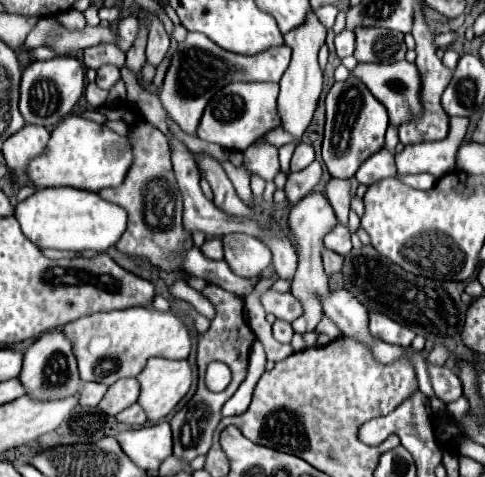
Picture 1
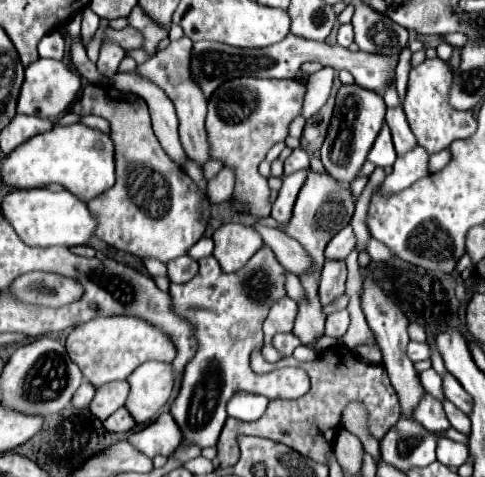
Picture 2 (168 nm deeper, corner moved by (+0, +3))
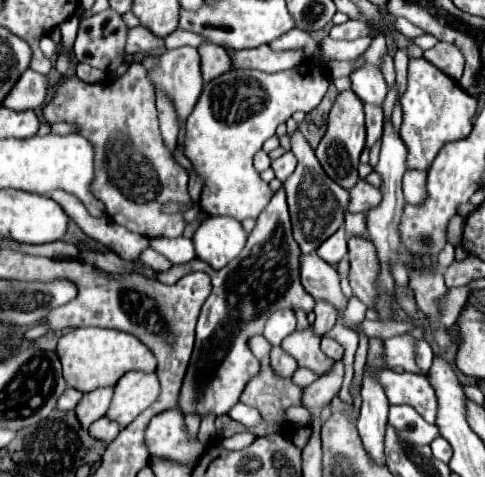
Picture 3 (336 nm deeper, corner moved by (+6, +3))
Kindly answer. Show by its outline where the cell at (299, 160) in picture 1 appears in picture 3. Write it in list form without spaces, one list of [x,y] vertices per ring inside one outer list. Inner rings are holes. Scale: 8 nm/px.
[[[287,151],[287,153],[281,155],[279,159],[275,159],[275,161],[271,163],[271,167],[273,167],[273,171],[275,171],[275,177],[283,183],[283,181],[295,171],[297,159],[295,159],[295,155],[293,155],[291,151]]]

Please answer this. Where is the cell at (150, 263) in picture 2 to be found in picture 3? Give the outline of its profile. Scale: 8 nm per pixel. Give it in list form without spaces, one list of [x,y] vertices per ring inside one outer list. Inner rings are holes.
[[[57,189],[55,193],[51,193],[49,197],[55,199],[65,209],[65,213],[89,237],[93,237],[95,241],[99,241],[105,247],[109,247],[121,259],[125,259],[125,261],[137,261],[139,255],[141,255],[141,251],[145,251],[149,247],[149,239],[147,237],[141,237],[137,233],[127,231],[125,227],[109,221],[109,217],[101,217],[101,219],[91,217],[77,197],[73,197],[73,195],[69,195],[69,193],[61,191],[61,189]]]

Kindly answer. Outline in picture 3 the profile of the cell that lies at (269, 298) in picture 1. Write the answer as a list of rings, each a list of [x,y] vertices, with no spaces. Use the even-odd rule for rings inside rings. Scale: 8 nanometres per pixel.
[[[279,309],[267,319],[263,335],[271,345],[279,345],[295,329],[295,323],[295,313],[291,309]]]

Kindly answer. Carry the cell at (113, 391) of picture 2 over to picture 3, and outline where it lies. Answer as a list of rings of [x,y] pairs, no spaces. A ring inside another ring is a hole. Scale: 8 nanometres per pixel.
[[[101,387],[101,389],[95,389],[95,391],[83,395],[75,413],[85,429],[107,413],[107,409],[111,405],[111,397],[113,397],[113,387]]]

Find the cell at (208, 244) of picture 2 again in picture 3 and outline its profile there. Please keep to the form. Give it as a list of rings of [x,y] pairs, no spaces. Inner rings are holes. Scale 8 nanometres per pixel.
[[[179,237],[179,239],[155,239],[151,241],[151,247],[165,255],[171,263],[187,263],[195,259],[195,249],[193,241],[189,237]]]

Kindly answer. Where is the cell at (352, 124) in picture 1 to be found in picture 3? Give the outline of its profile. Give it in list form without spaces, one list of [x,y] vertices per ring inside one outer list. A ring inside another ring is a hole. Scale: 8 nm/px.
[[[349,89],[341,91],[333,103],[333,109],[329,113],[329,123],[327,123],[327,133],[323,135],[319,147],[315,149],[315,155],[325,169],[325,173],[339,183],[345,189],[351,189],[357,181],[357,167],[359,167],[359,155],[365,147],[365,111],[361,99]]]

